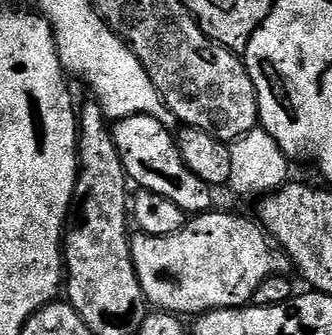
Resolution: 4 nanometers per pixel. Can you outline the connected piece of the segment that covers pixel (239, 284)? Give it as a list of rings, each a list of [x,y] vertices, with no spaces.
[[[209,211],[185,220],[174,235],[146,235],[137,232],[131,238],[132,262],[142,283],[142,291],[149,306],[165,313],[203,315],[213,309],[238,309],[247,306],[254,291],[267,277],[283,277],[290,269],[283,249],[264,231],[264,226],[236,213]]]

